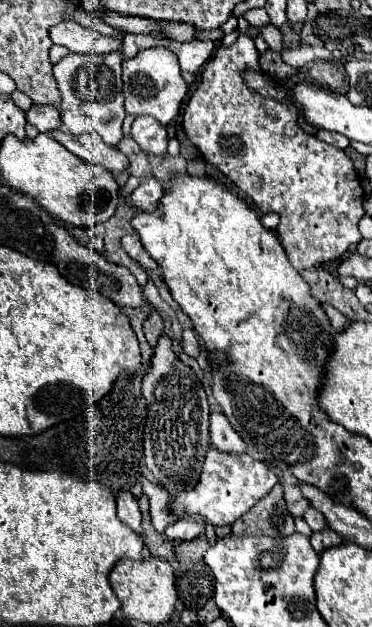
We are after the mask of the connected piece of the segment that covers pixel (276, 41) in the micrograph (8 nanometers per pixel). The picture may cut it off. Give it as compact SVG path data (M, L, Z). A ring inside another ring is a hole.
M266 25L266 27L260 29L260 35L262 35L264 41L270 45L270 49L274 49L274 51L282 51L282 35L280 35L280 31L278 31L276 27Z

